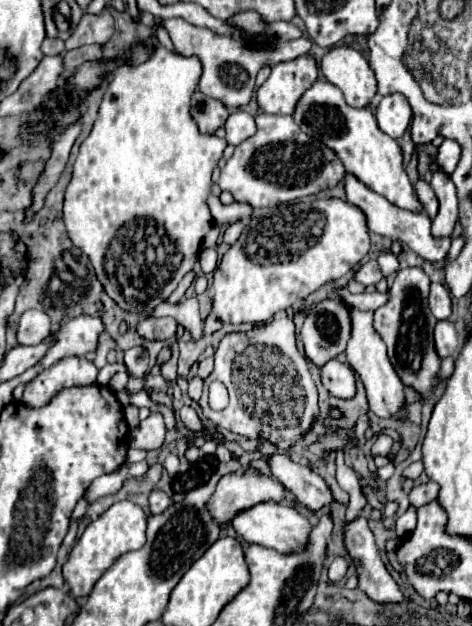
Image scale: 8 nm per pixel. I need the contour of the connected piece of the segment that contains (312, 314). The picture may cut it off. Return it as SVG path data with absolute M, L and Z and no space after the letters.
M340 300L316 302L304 318L300 338L306 356L320 368L346 350L350 338L348 308Z

